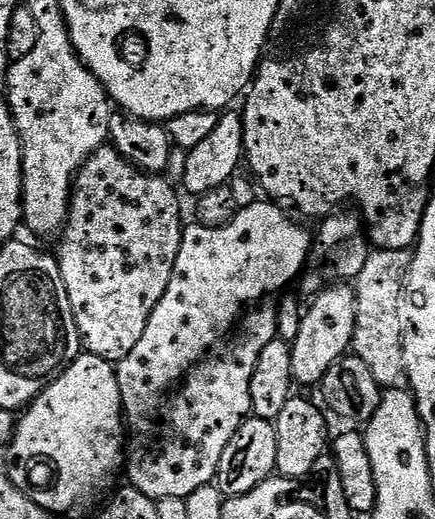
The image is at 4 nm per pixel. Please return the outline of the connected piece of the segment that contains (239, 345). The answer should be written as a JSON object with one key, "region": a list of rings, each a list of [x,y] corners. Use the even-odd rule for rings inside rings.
{"region":[[[260,198],[257,204],[245,203],[240,213],[234,218],[234,222],[221,228],[207,228],[199,222],[192,222],[189,228],[187,225],[183,229],[184,237],[180,243],[178,258],[170,274],[170,286],[166,286],[166,294],[162,302],[158,302],[154,314],[150,314],[150,322],[146,322],[146,334],[142,334],[142,342],[138,342],[138,346],[134,346],[134,350],[130,350],[130,354],[126,354],[126,358],[115,365],[120,391],[120,407],[126,421],[127,431],[130,433],[126,440],[127,483],[154,501],[162,498],[187,500],[190,494],[194,494],[194,490],[213,483],[216,479],[218,462],[222,462],[222,453],[226,451],[226,446],[230,446],[230,438],[234,438],[238,426],[242,426],[242,422],[253,415],[250,382],[254,374],[254,366],[258,366],[258,358],[262,350],[266,350],[266,346],[270,346],[270,342],[277,339],[276,315],[280,297],[287,289],[284,287],[296,275],[299,277],[305,271],[308,254],[312,251],[314,243],[313,233],[307,232],[302,225],[295,224],[280,208],[283,207],[279,203]]]}

